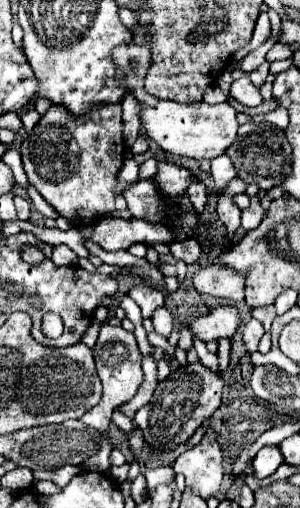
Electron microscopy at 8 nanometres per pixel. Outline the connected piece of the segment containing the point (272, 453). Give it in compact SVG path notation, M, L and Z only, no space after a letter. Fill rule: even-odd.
M266 445L266 447L262 447L256 453L256 457L252 461L252 465L254 465L254 477L256 479L270 477L282 463L284 463L284 459L282 459L280 449L272 447L272 445Z

